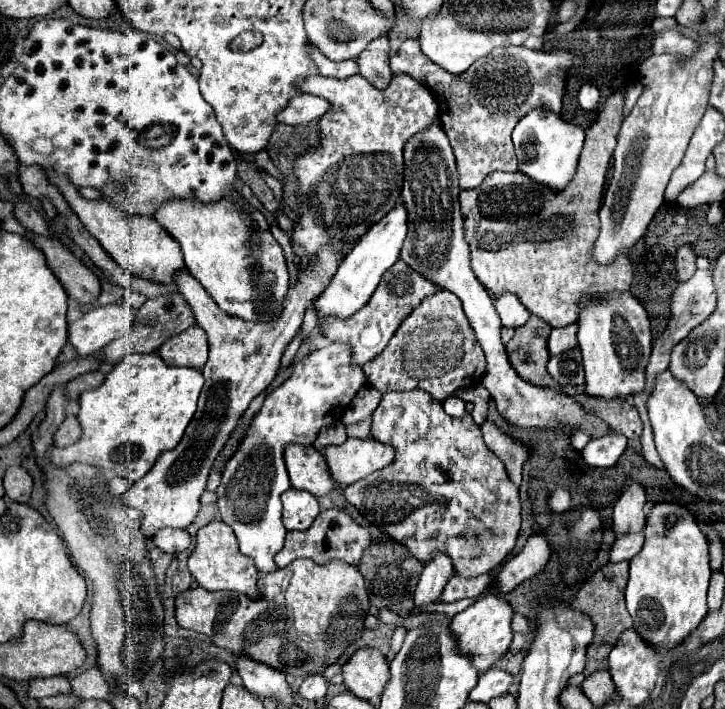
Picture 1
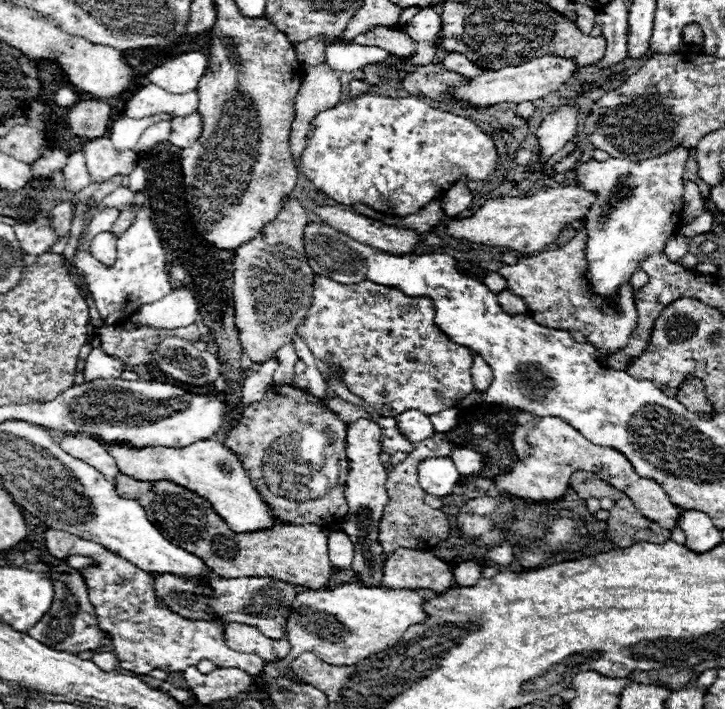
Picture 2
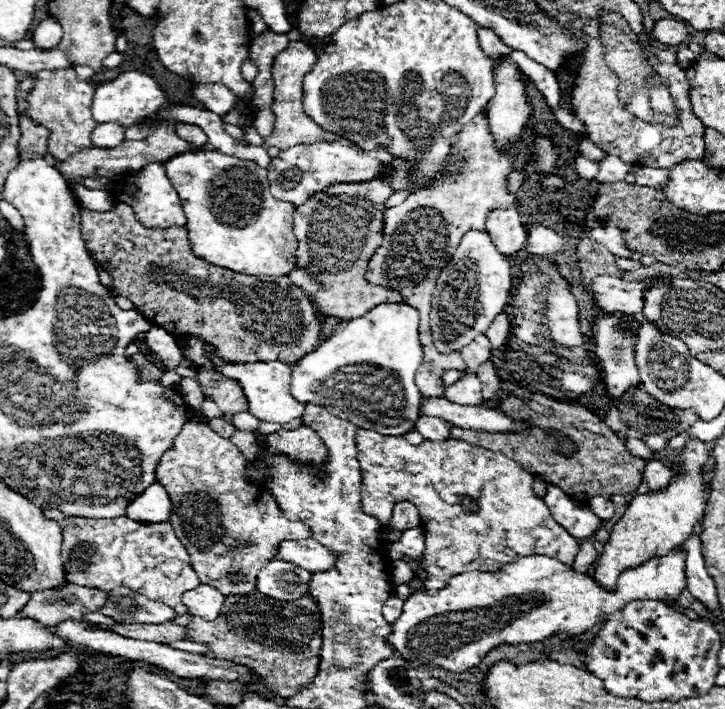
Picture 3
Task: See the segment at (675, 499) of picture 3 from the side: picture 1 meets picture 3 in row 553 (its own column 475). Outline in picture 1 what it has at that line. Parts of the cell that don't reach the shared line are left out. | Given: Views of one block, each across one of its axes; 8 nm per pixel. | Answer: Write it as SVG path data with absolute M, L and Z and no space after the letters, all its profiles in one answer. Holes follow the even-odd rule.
M488 594L488 596L478 598L470 608L466 608L464 612L460 612L452 618L450 634L456 640L456 650L462 656L466 656L478 672L490 670L494 666L494 662L498 662L506 656L508 646L512 642L512 628L510 628L512 614L514 614L514 610L502 596Z

